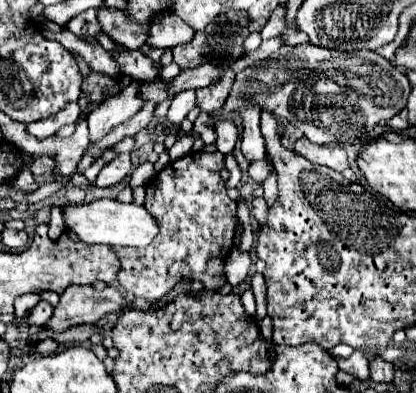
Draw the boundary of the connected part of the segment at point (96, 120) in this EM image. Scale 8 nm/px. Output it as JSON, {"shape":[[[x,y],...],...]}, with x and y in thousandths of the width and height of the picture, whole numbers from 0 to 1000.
{"shape":[[[315,209],[305,224],[291,229],[286,244],[248,260],[243,270],[233,270],[214,295],[209,295],[209,321],[214,321],[214,341],[219,341],[219,366],[233,366],[248,346],[262,341],[262,331],[272,321],[281,321],[286,310],[310,305],[320,290],[329,290],[339,280],[339,270],[349,265],[334,244],[329,244],[329,224],[334,209]]]}

